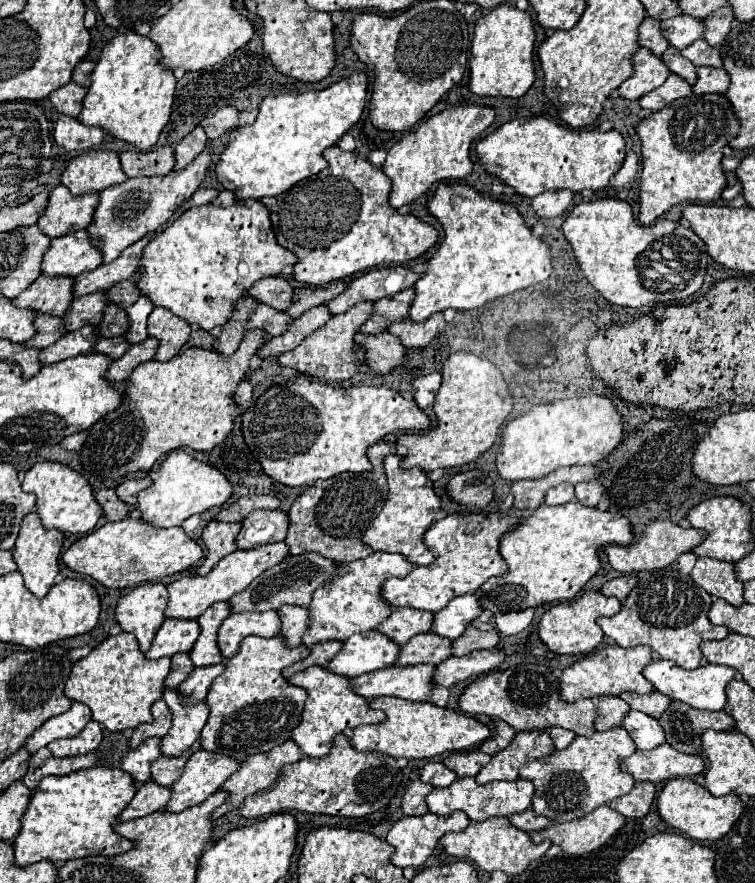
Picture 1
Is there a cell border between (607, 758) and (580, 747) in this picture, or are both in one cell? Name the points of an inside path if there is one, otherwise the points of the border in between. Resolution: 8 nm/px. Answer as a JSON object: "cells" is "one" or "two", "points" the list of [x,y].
{"cells":"one","points":[[603,755]]}

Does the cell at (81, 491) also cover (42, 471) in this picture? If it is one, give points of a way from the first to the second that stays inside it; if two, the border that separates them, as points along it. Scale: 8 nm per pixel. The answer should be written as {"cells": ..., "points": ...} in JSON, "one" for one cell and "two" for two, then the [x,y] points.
{"cells":"one","points":[[69,494],[58,479]]}

